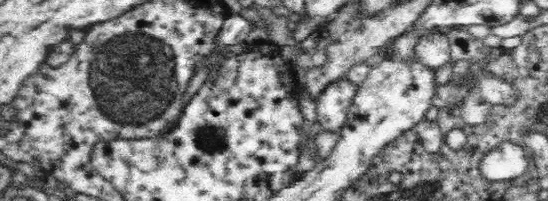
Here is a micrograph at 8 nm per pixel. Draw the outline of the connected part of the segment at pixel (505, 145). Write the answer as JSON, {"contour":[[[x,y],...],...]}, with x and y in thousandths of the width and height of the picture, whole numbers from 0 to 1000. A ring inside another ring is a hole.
{"contour":[[[918,706],[878,801],[876,856],[887,896],[929,905],[947,881],[964,831],[964,781],[954,716]]]}

